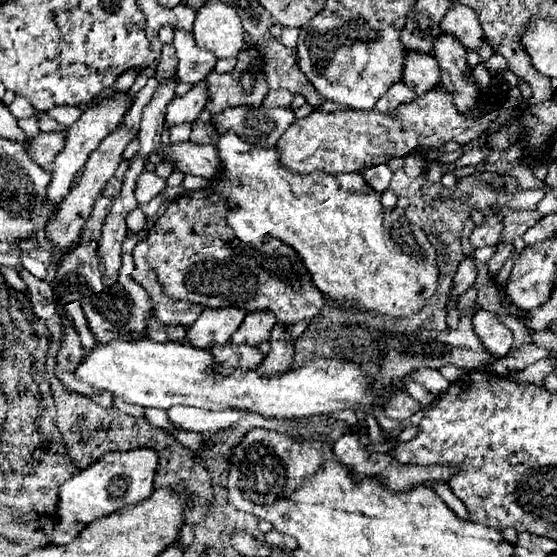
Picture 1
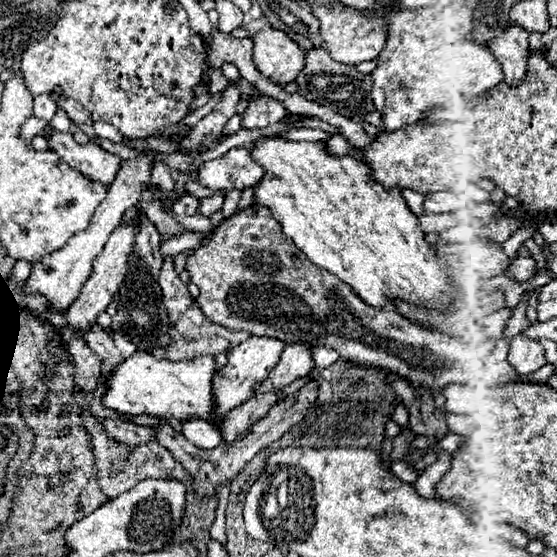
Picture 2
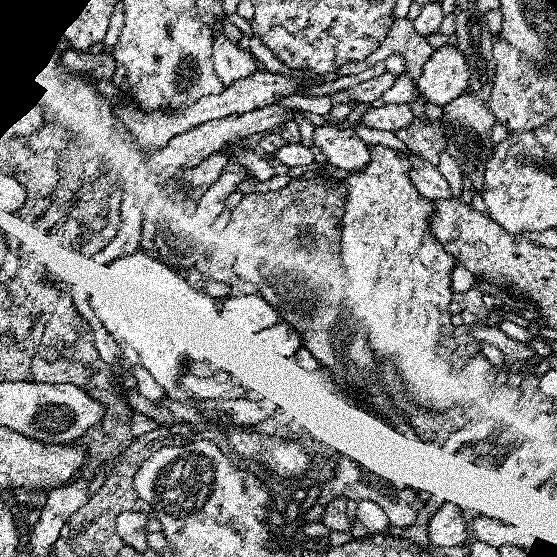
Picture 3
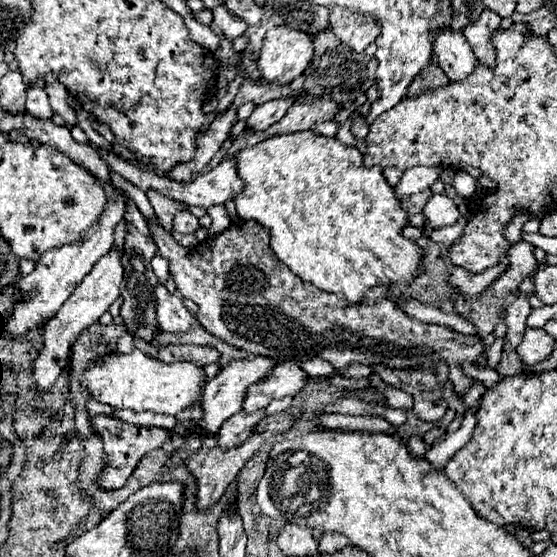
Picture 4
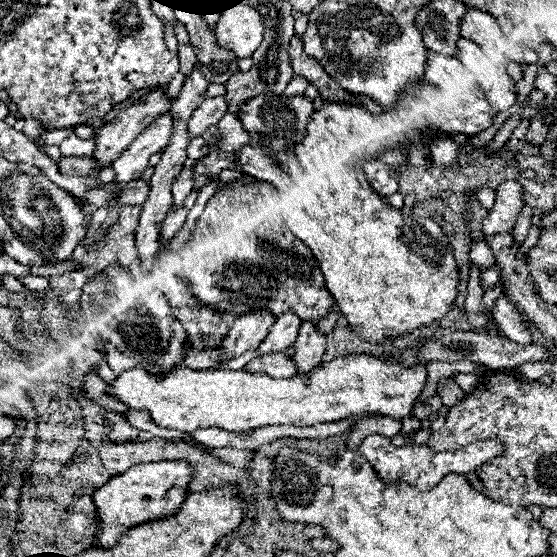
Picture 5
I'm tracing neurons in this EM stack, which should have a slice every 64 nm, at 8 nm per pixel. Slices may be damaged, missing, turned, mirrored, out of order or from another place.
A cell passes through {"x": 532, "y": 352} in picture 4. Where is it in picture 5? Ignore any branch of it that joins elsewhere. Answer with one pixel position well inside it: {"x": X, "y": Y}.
{"x": 510, "y": 322}

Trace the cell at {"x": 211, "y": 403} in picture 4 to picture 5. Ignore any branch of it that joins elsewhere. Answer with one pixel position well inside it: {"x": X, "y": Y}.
{"x": 245, "y": 333}

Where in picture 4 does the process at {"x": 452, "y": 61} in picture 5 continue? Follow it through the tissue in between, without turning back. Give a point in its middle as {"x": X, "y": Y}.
{"x": 451, "y": 51}

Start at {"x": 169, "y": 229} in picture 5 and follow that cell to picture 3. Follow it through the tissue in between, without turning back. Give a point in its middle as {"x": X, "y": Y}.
{"x": 247, "y": 159}

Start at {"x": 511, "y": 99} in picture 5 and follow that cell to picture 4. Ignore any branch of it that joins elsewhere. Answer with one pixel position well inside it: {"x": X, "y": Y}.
{"x": 480, "y": 37}

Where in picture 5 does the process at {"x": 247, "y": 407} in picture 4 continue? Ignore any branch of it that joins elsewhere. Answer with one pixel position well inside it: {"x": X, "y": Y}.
{"x": 284, "y": 333}

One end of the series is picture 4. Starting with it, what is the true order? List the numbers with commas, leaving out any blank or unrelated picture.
4, 2, 3, 1, 5

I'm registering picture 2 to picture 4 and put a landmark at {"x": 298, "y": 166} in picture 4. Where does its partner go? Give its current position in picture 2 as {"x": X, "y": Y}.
{"x": 309, "y": 166}

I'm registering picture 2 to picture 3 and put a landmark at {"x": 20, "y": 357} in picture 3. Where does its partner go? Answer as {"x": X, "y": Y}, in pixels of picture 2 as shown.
{"x": 97, "y": 484}

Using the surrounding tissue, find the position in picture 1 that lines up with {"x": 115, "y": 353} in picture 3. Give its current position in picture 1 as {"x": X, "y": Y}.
{"x": 122, "y": 401}

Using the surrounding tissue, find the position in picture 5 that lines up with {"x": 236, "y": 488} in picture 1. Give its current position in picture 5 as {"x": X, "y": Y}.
{"x": 269, "y": 497}

